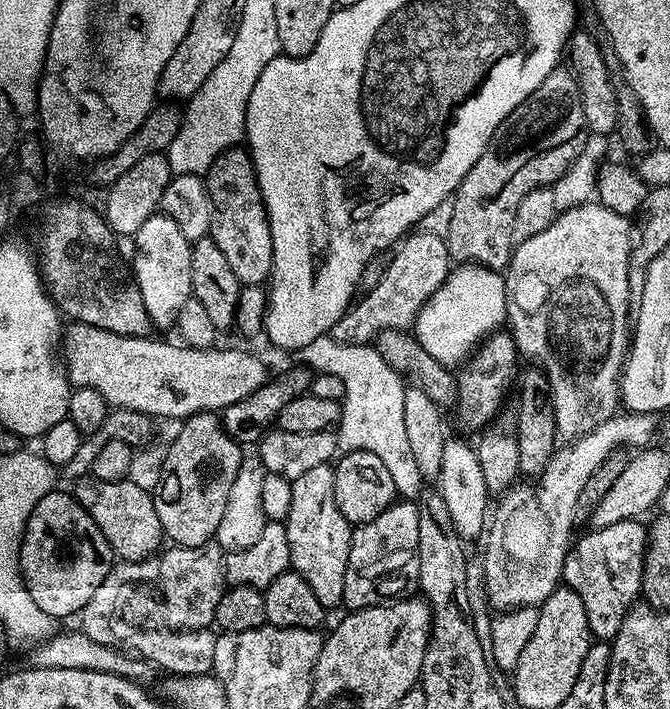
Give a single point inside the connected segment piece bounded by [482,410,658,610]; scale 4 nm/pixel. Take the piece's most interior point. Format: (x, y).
(524, 560)

